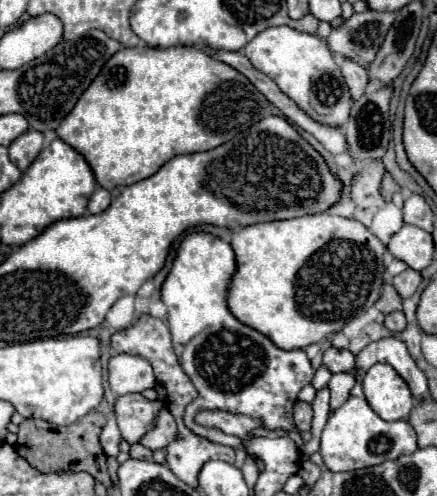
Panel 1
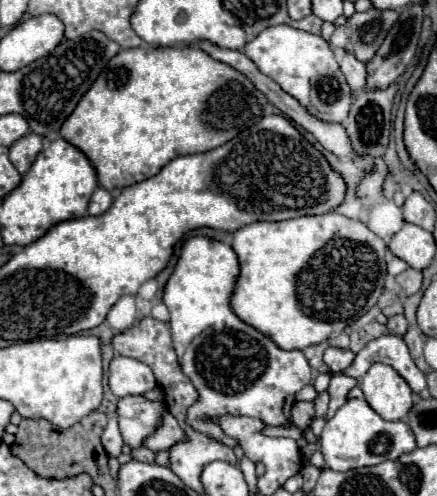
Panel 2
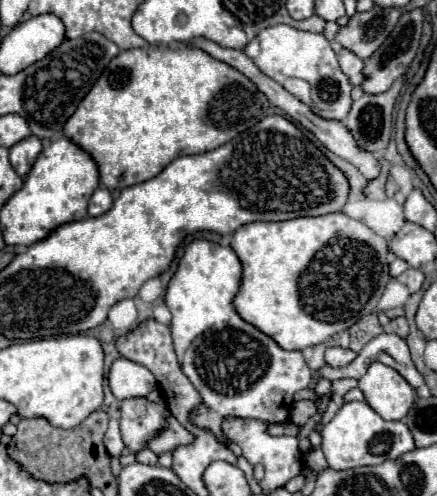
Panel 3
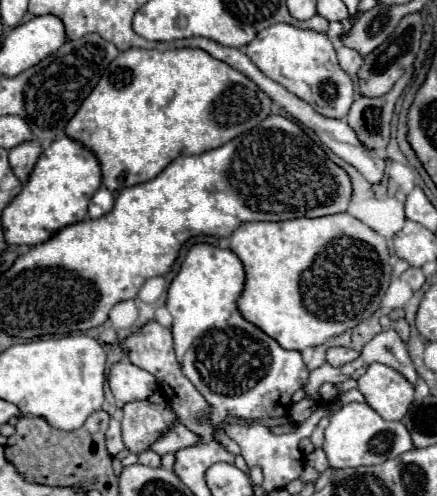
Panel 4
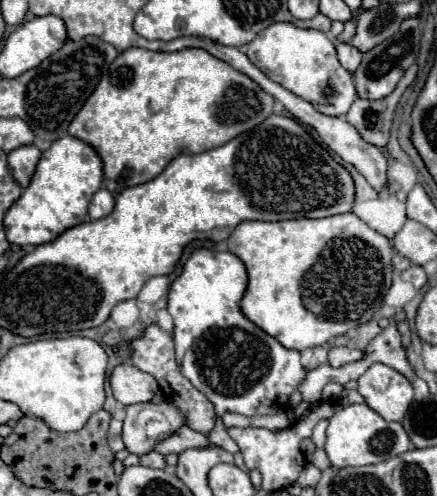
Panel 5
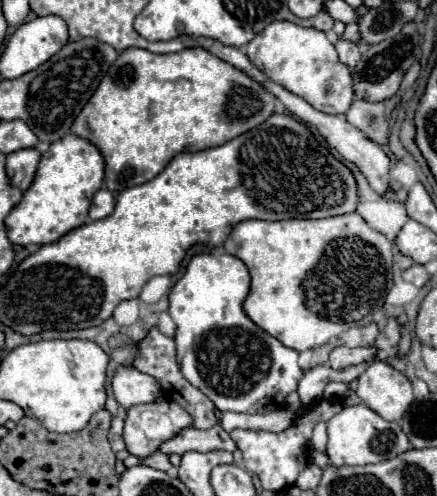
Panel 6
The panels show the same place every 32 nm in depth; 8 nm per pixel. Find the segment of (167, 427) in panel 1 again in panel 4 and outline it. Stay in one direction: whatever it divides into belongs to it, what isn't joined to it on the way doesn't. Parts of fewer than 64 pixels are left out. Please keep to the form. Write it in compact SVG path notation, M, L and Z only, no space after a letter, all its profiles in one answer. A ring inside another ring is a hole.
M176 424L166 436L162 436L160 440L156 440L152 444L152 450L160 456L168 454L168 452L178 452L180 448L188 448L188 446L194 446L200 442L200 436L190 432L186 426L182 424Z

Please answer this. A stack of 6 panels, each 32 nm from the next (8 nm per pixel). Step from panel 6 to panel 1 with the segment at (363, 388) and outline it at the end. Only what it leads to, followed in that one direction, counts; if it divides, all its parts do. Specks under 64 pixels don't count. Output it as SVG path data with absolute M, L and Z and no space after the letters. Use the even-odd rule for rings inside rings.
M374 364L362 378L362 388L370 408L382 420L404 420L414 406L408 384L388 364Z

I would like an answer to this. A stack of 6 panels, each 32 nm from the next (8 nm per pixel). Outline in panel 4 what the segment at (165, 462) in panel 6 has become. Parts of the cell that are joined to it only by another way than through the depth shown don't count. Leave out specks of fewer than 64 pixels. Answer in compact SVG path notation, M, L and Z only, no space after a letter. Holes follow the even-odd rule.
M152 450L142 452L142 454L138 456L138 460L140 460L140 464L144 464L144 466L152 466L152 468L162 466L162 462L160 462L160 454L156 454L156 452L152 452Z

